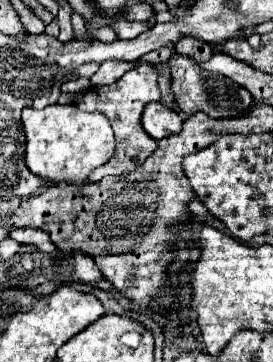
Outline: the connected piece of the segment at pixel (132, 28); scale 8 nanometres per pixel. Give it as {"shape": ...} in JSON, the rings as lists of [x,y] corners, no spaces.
{"shape":[[[119,18],[113,25],[118,39],[134,39],[146,30],[149,30],[147,22],[128,22],[125,18]]]}

